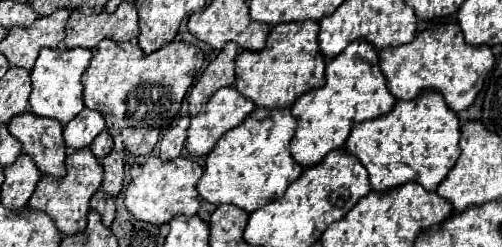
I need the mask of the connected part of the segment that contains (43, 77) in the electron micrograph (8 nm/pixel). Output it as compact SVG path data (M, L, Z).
M42 50L34 70L30 72L32 78L32 94L30 94L30 110L32 114L40 116L40 118L54 118L60 124L70 122L72 118L76 118L82 108L82 74L86 72L88 64L90 64L92 52L90 50Z

